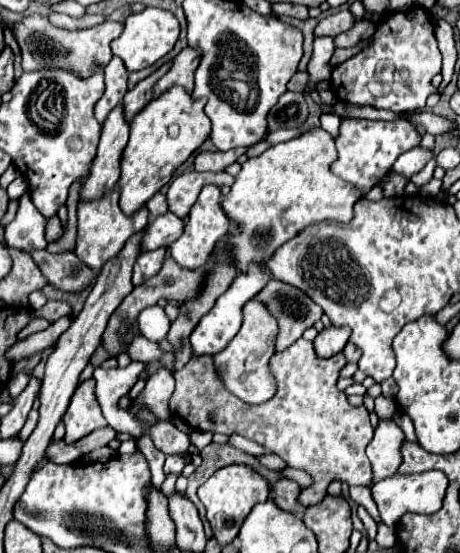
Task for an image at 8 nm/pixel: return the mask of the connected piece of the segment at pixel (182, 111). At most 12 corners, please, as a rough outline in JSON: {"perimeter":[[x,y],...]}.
{"perimeter":[[180,86],[130,122],[120,160],[126,216],[172,180],[210,134]]}

